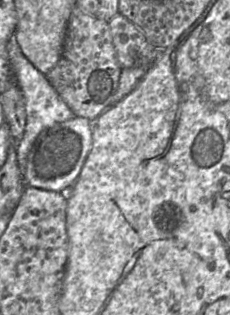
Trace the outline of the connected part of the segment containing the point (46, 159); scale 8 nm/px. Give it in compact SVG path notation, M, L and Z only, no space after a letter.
M75 116L43 130L27 157L24 181L27 186L66 193L76 182L92 147L93 123Z

